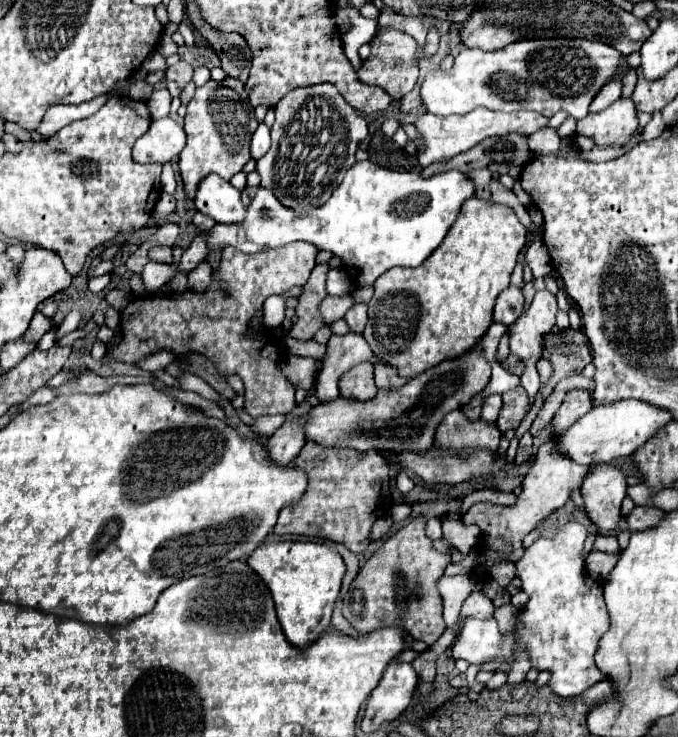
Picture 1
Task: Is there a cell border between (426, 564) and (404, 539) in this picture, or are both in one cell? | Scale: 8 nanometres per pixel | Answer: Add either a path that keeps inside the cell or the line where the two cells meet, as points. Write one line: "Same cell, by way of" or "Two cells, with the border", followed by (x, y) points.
Same cell, by way of (416, 553)

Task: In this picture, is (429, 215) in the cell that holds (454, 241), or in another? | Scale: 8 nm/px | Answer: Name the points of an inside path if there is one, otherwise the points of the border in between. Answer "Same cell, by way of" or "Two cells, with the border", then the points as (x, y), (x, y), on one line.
Two cells, with the border (404, 268), (414, 268), (426, 261), (442, 244), (446, 233), (449, 233), (450, 227), (457, 221), (462, 203), (476, 195)

